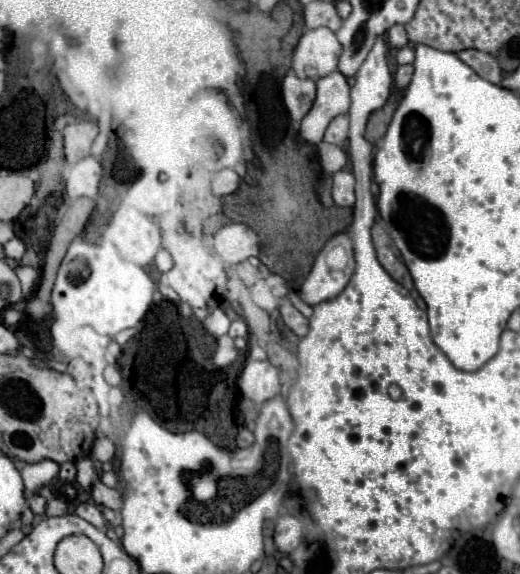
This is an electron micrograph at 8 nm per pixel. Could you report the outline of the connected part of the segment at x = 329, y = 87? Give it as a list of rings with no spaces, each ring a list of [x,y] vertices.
[[[331,72],[329,76],[317,80],[317,98],[313,108],[301,122],[301,138],[311,144],[323,140],[327,124],[349,110],[349,82],[341,72]]]

